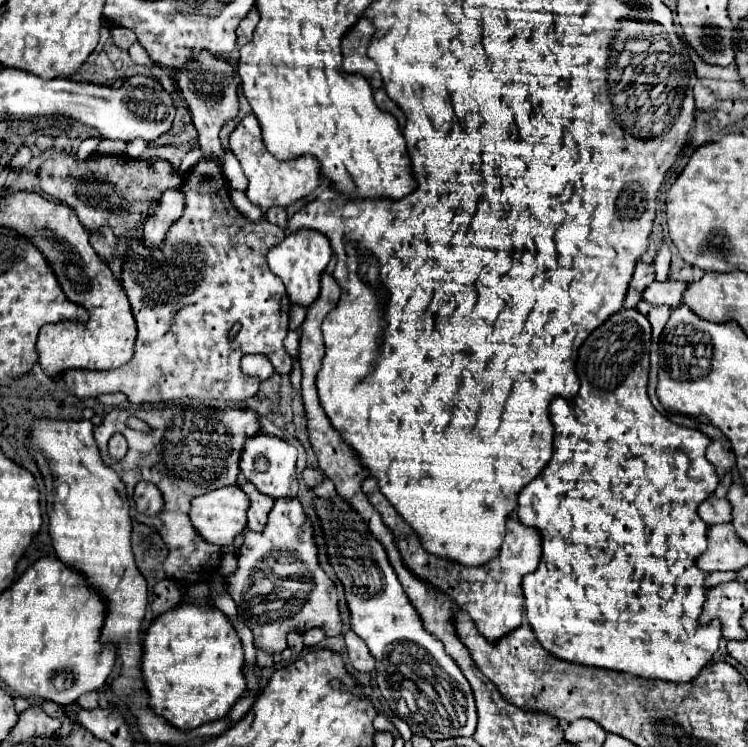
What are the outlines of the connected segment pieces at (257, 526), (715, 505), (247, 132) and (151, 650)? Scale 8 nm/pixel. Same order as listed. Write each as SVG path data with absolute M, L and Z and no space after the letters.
M247 481L247 483L241 483L239 489L243 489L245 495L247 495L249 501L251 501L249 511L247 511L247 517L249 517L247 527L249 527L251 531L263 531L265 525L267 525L267 513L269 513L271 507L273 507L273 499L271 499L271 497L263 497L249 481Z
M709 495L697 509L699 517L707 525L717 525L717 523L729 523L731 521L731 503L725 497L715 497Z
M247 115L237 125L237 129L231 133L229 149L237 157L237 161L243 167L245 177L249 179L249 187L247 187L245 195L263 213L267 213L271 207L289 207L289 205L297 203L299 199L311 195L319 185L319 179L321 179L319 161L315 157L311 157L311 155L297 157L293 161L279 161L273 155L269 155L263 141L261 141L259 123L257 123L257 119L253 115Z
M203 583L203 585L193 585L193 587L189 589L187 599L185 599L179 607L167 611L167 613L163 613L163 615L159 615L159 617L151 623L151 627L147 629L147 633L145 633L145 637L143 637L141 673L143 673L143 681L145 681L145 691L149 693L149 707L153 709L153 713L157 713L157 715L163 717L169 725L173 725L175 729L181 729L181 731L197 729L197 727L201 727L201 725L205 725L205 723L211 723L211 721L217 721L217 719L225 717L225 715L231 711L231 707L235 705L235 701L245 693L247 687L245 687L245 677L243 677L243 645L241 645L241 639L237 637L237 631L235 631L235 627L231 625L229 617L225 617L219 609L209 607L209 597L207 597L207 585L205 585L205 583Z

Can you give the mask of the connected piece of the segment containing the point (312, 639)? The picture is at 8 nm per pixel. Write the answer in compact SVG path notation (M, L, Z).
M313 628L304 633L303 643L308 648L313 648L317 644L319 644L322 639L325 639L326 635L322 629Z

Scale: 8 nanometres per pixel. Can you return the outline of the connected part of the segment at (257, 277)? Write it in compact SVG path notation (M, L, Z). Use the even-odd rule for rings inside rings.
M201 161L201 165L197 165L197 169L191 173L191 179L183 183L185 211L181 219L171 225L165 241L159 247L147 249L143 239L129 243L119 283L125 289L127 299L131 301L131 311L139 331L133 359L113 371L75 369L63 373L61 379L67 385L67 391L81 399L97 397L101 393L123 393L133 405L161 403L183 397L207 403L241 403L253 397L261 383L259 377L243 375L241 371L243 345L245 355L267 355L279 375L287 375L291 371L293 361L283 349L291 303L285 293L283 281L273 275L267 265L267 251L285 239L285 231L277 225L267 223L265 219L253 223L245 215L241 215L233 207L225 191L225 179L219 171L221 169L215 161ZM233 323L241 323L241 331L235 339L229 339Z

